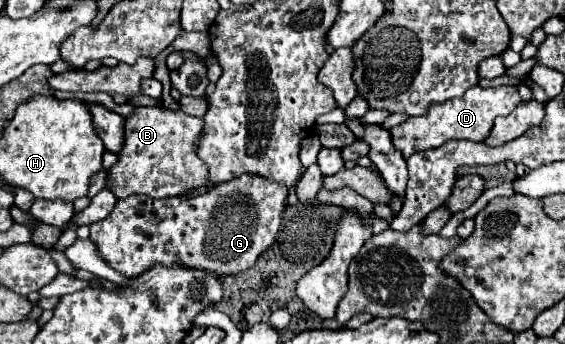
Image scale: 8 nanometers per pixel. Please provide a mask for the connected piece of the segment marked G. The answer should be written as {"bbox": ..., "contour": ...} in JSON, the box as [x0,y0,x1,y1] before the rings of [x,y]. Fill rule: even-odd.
{"bbox":[89,174,287,278],"contour":[[[243,174],[227,184],[217,184],[215,188],[209,188],[205,194],[201,196],[193,196],[193,198],[171,198],[171,200],[151,200],[149,196],[129,196],[127,200],[119,200],[113,208],[113,212],[103,220],[103,222],[95,222],[89,226],[91,234],[89,234],[89,240],[97,246],[97,252],[99,256],[113,268],[117,270],[119,274],[123,274],[125,278],[137,278],[141,276],[143,272],[147,272],[149,268],[153,268],[155,264],[163,264],[163,266],[173,266],[173,264],[179,264],[179,266],[185,266],[185,268],[193,268],[193,270],[201,270],[201,272],[207,272],[207,274],[215,274],[215,276],[235,276],[239,272],[245,272],[247,268],[251,268],[255,264],[255,260],[259,258],[259,254],[263,254],[275,240],[277,232],[279,232],[279,226],[281,226],[281,214],[287,206],[287,186],[283,184],[277,184],[277,182],[271,182],[267,180],[265,176],[255,176],[255,174]]]}

